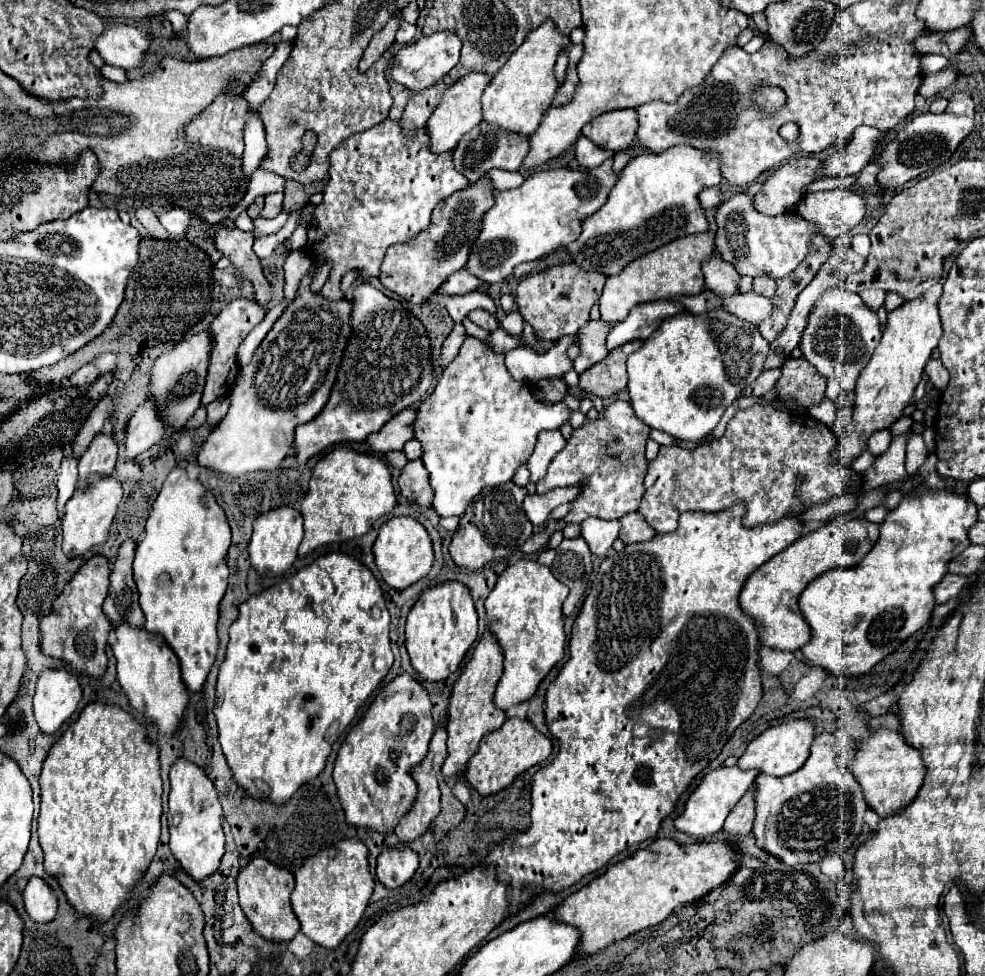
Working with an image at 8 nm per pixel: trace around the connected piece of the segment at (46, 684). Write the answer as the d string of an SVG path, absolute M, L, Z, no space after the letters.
M44 668L36 682L34 716L44 734L54 734L78 708L82 688L76 674L64 668Z

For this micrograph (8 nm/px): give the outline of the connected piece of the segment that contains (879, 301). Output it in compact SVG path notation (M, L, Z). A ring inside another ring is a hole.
M864 290L864 292L860 292L858 294L872 310L878 310L882 304L884 304L884 296L886 296L886 292L884 290Z

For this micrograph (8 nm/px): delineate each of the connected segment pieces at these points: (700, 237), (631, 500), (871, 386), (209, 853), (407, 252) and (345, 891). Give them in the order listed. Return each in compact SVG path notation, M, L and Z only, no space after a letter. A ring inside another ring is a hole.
M712 232L704 234L692 234L686 238L678 238L662 250L654 250L654 254L646 254L644 258L636 258L616 276L610 276L606 280L604 292L600 296L600 314L606 322L622 322L628 312L636 304L644 304L650 300L662 300L662 298L674 298L674 296L694 296L700 294L704 286L702 276L702 264L710 260L716 252L716 242Z
M612 402L604 416L588 422L574 430L564 450L552 460L546 476L536 484L536 492L544 494L558 486L570 486L572 482L582 482L582 494L572 502L572 512L564 518L568 524L584 522L590 516L598 518L620 518L622 514L636 512L644 494L644 474L646 458L644 446L650 428L642 424L628 402Z
M939 282L926 290L920 298L904 302L900 308L888 314L888 322L882 332L880 346L870 358L868 366L860 372L856 382L856 400L852 420L848 424L848 440L840 440L834 448L834 462L848 472L854 458L868 448L868 438L876 430L890 428L904 412L908 404L914 404L914 388L918 386L924 366L938 346L938 338L942 336L940 316L938 316L938 300L942 294L943 285Z
M178 758L172 768L170 768L170 818L180 812L182 820L178 826L174 826L170 822L170 850L174 854L174 858L182 864L182 868L196 880L204 880L210 874L214 874L220 866L220 858L224 856L224 832L222 832L222 804L218 800L218 792L212 784L212 780L208 778L206 770L186 758Z
M486 176L462 190L456 190L456 194L442 200L434 208L432 224L428 230L424 230L424 234L418 234L414 242L402 246L390 246L382 262L380 282L390 292L398 294L410 304L418 306L426 304L428 296L436 292L450 274L466 266L472 244L476 242L482 230L482 218L486 210L490 210L492 206L494 206L494 186Z
M346 838L336 846L306 858L294 874L296 886L290 902L296 918L300 920L300 930L318 946L336 948L344 936L356 928L374 892L374 878L368 866L368 848L358 838Z

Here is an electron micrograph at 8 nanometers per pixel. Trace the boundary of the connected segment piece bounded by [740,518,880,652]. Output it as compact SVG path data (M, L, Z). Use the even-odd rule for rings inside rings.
M834 518L826 522L824 526L816 528L810 534L804 534L794 544L790 544L786 550L772 556L766 564L762 564L744 584L740 592L740 606L756 620L762 634L762 646L778 648L796 652L800 646L804 646L810 640L810 628L804 620L804 616L798 610L798 596L808 586L810 580L818 578L820 574L828 572L830 568L852 568L856 566L868 550L878 540L880 524L868 522L866 518ZM790 592L790 604L784 606L780 602L782 594Z

